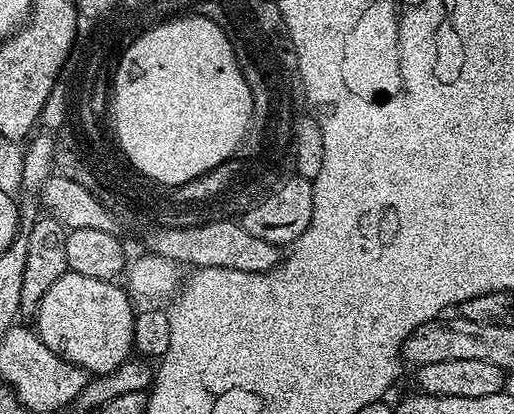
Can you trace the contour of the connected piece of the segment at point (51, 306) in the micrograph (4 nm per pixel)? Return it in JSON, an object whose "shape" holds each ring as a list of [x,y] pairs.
{"shape":[[[67,269],[38,302],[38,336],[52,353],[83,367],[91,376],[102,376],[131,358],[134,351],[134,316],[131,296],[117,282],[84,277]]]}

